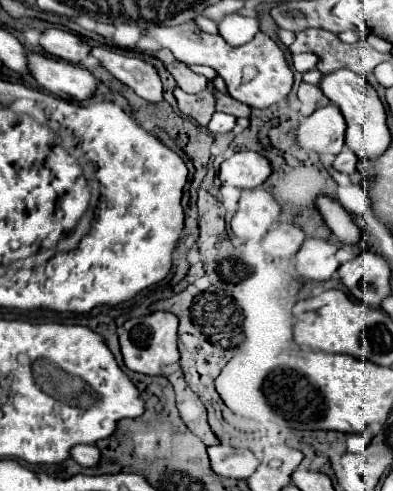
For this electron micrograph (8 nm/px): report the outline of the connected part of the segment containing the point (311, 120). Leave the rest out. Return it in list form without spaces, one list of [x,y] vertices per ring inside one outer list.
[[[335,103],[315,109],[293,129],[295,143],[307,151],[337,155],[345,145],[345,119]]]

